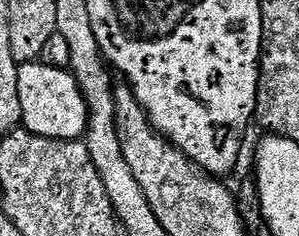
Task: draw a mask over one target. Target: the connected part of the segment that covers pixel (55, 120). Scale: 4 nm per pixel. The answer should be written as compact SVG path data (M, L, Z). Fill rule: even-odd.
M40 62L20 64L18 70L18 93L21 99L22 127L33 134L41 134L41 138L57 138L58 140L77 140L87 130L87 107L85 98L75 82L74 76L66 67L55 67Z

